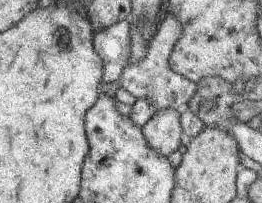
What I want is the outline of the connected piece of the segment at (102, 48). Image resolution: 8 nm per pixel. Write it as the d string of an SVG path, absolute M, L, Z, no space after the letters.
M122 21L94 34L93 47L102 63L102 85L118 82L128 64L130 29L130 22Z

